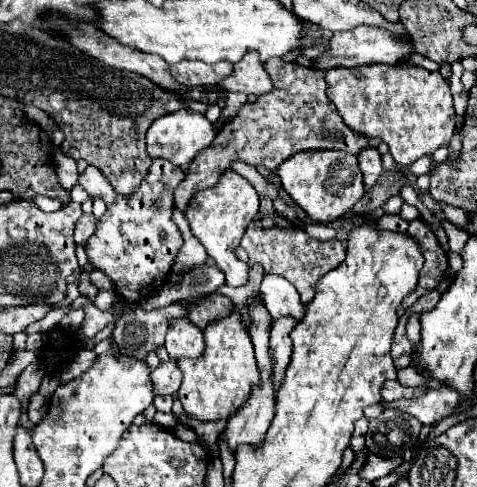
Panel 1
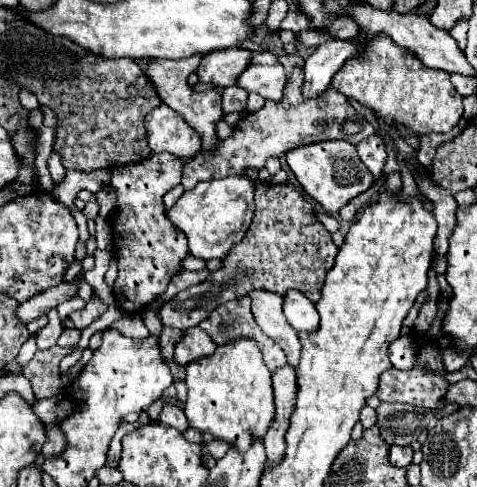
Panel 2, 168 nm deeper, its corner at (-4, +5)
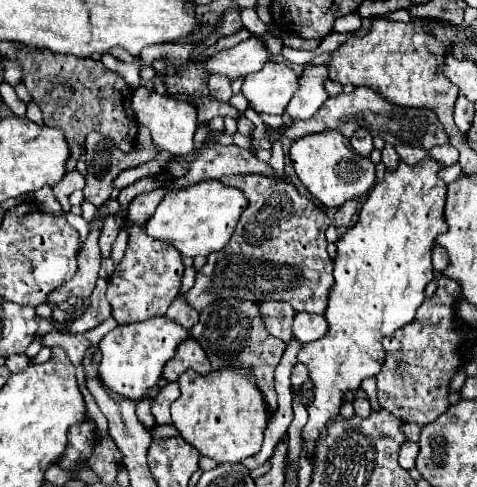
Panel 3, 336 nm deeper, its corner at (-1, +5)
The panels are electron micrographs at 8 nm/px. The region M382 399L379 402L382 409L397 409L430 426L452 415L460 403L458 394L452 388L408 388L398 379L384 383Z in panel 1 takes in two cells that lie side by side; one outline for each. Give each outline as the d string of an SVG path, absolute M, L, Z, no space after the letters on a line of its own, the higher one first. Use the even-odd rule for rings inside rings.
M395 379L384 383L382 387L382 399L387 402L399 399L410 399L422 395L423 391L423 388L408 388L398 382L398 379Z
M447 387L424 389L422 395L415 398L379 402L382 409L397 409L430 426L452 415L459 403L458 394Z

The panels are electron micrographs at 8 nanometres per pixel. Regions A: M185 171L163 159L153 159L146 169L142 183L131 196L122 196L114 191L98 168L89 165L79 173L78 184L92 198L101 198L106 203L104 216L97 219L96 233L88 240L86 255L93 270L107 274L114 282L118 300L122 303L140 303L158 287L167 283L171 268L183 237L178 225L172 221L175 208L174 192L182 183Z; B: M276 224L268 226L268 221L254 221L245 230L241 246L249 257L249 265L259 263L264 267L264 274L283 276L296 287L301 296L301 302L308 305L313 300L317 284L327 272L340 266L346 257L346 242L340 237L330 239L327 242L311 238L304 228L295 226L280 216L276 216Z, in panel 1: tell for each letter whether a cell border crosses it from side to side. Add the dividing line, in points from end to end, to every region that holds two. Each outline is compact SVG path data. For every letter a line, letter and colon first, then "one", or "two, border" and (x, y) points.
A: one
B: one

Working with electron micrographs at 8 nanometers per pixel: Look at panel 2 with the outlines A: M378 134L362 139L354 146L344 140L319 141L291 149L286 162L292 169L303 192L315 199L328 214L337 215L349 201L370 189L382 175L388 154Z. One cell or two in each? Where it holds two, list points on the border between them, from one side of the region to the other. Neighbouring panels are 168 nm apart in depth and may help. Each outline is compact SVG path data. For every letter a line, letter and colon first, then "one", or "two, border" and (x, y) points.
A: two, border (356, 146), (355, 149), (359, 159), (376, 180)

